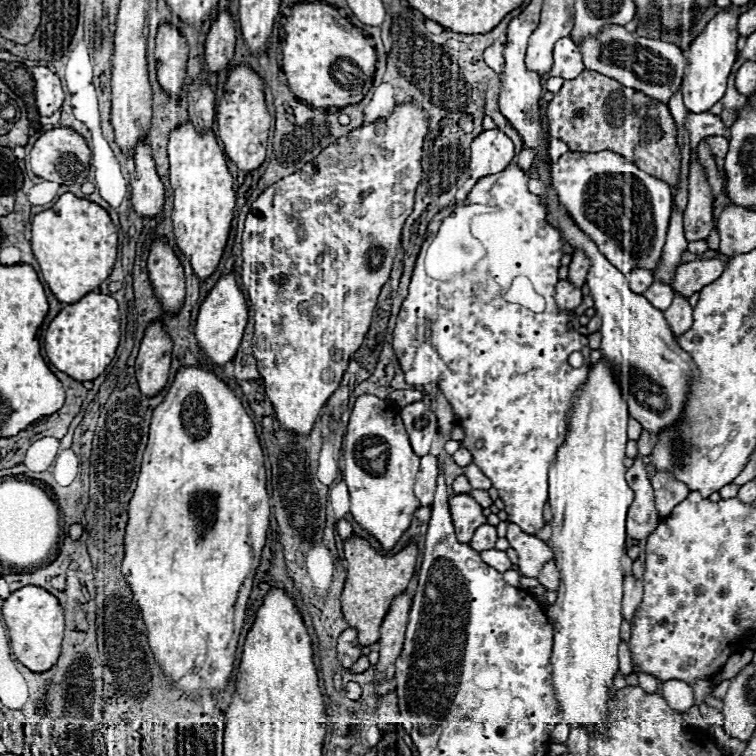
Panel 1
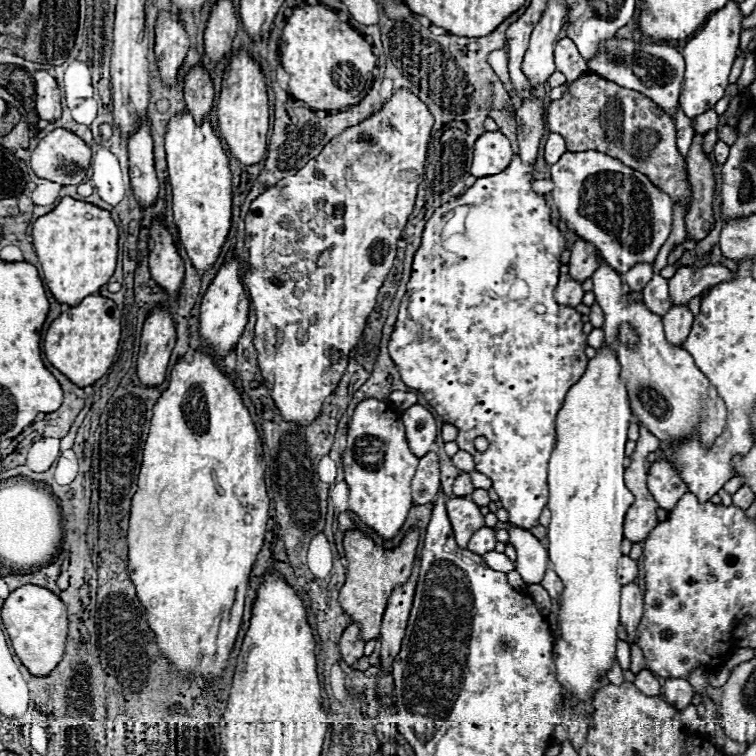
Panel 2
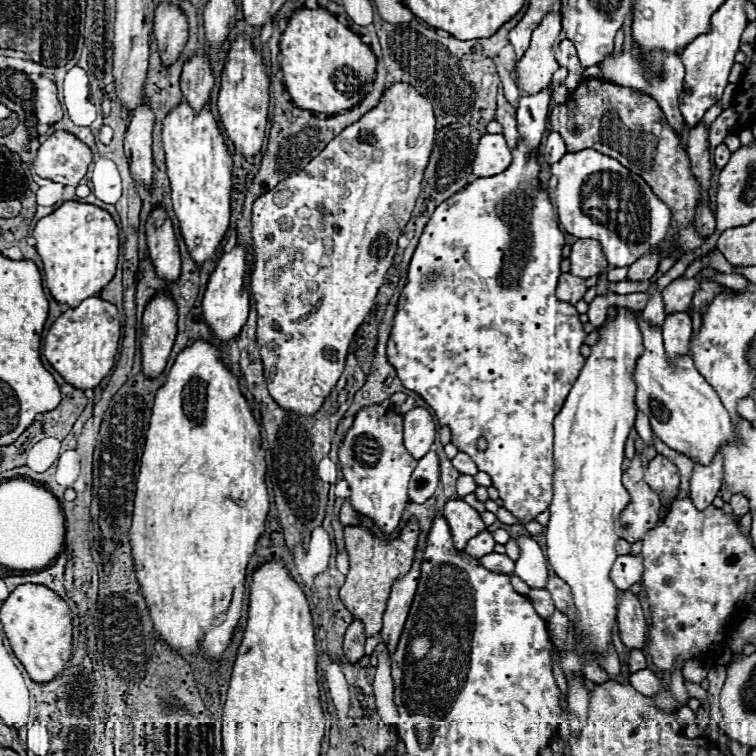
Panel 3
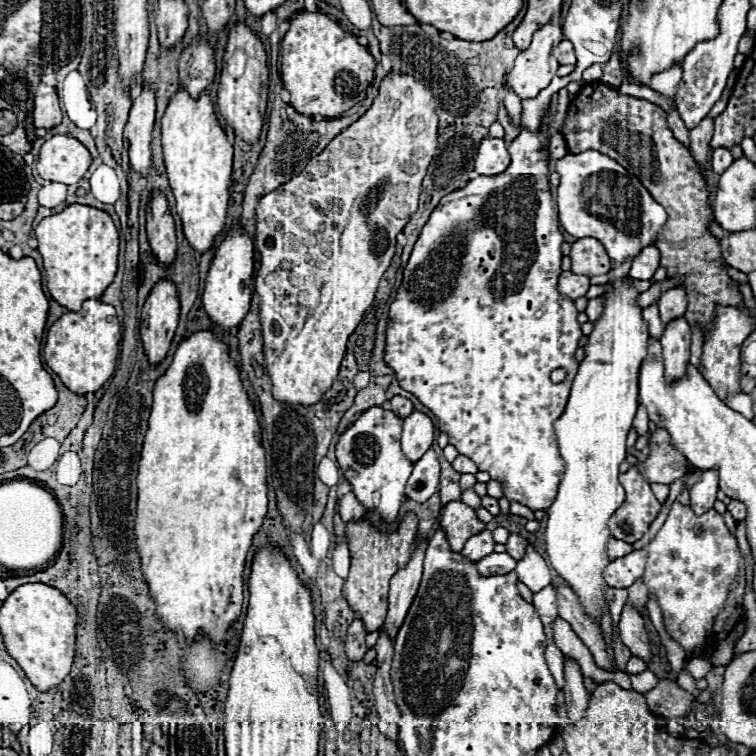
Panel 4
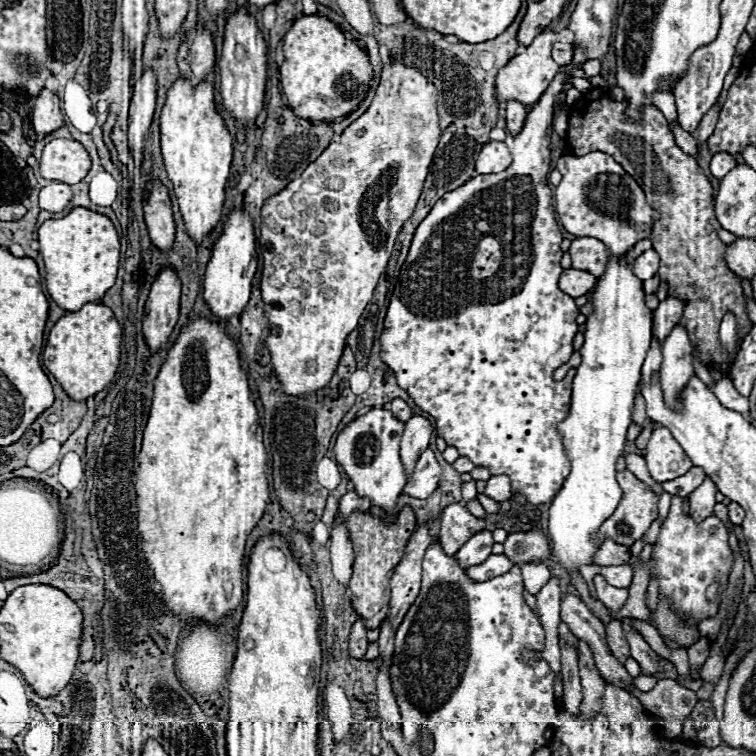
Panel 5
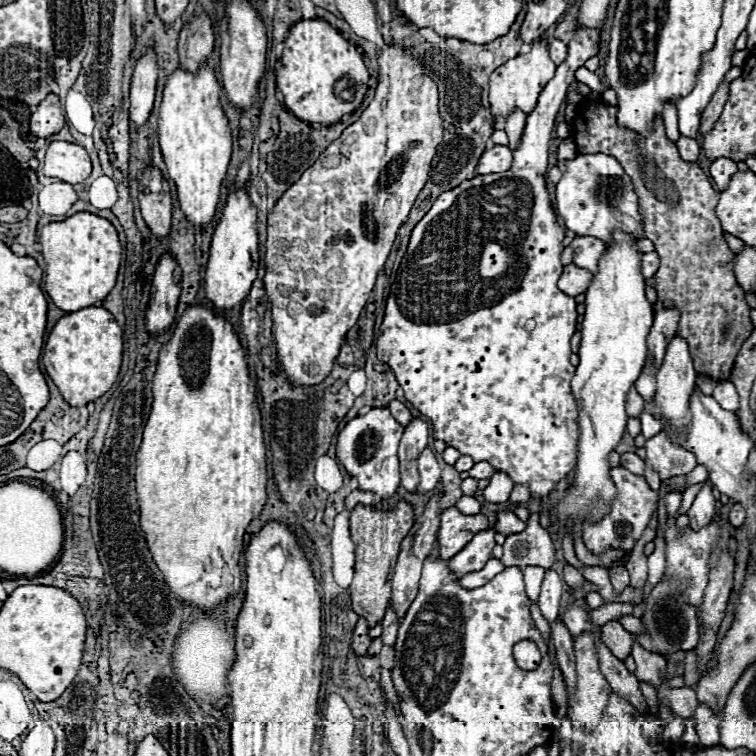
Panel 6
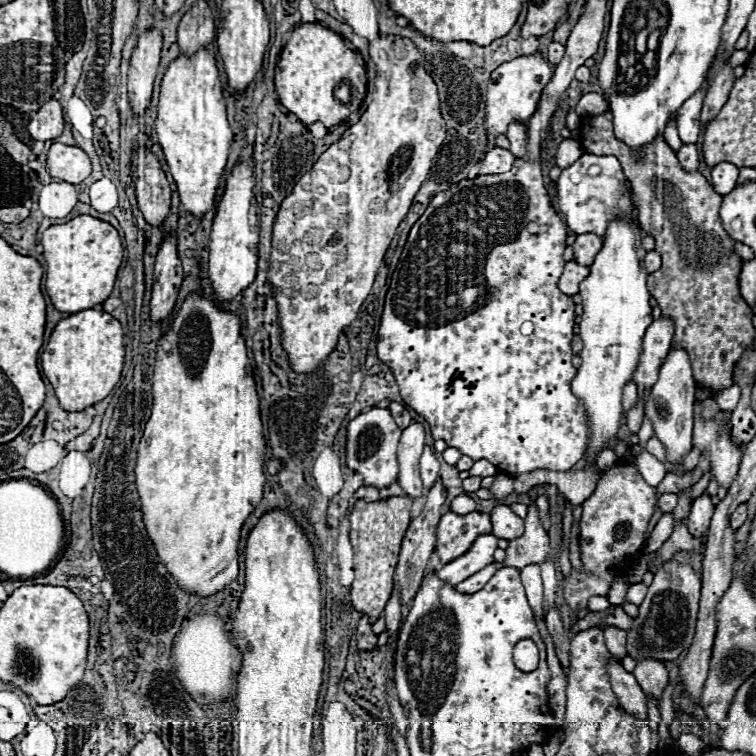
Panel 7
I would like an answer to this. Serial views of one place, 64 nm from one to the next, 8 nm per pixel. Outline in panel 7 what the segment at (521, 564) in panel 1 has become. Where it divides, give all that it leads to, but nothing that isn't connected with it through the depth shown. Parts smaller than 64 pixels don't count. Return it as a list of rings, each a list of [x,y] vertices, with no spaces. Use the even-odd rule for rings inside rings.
[[[528,564],[520,570],[520,578],[528,596],[528,602],[532,606],[534,618],[542,620],[544,610],[542,610],[542,578],[540,578],[540,566],[538,564]]]

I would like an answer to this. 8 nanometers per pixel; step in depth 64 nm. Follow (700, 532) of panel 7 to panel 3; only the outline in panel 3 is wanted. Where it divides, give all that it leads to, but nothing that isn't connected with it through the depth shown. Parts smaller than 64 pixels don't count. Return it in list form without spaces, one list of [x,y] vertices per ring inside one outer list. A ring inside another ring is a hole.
[[[718,454],[712,464],[702,466],[694,464],[694,472],[690,478],[690,498],[698,510],[704,510],[712,504],[722,488],[722,456]]]

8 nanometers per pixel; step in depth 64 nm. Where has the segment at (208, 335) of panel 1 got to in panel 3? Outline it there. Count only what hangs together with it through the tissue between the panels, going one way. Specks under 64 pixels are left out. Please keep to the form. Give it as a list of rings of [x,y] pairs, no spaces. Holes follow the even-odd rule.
[[[236,244],[232,250],[228,252],[222,252],[214,272],[210,274],[210,280],[208,280],[208,286],[206,286],[206,292],[204,292],[204,298],[202,298],[202,312],[204,312],[204,318],[206,318],[206,324],[208,328],[212,330],[212,334],[222,340],[222,342],[228,342],[232,338],[236,338],[242,330],[242,326],[246,324],[246,318],[248,318],[248,310],[250,310],[250,294],[244,286],[244,280],[246,280],[246,246],[240,246]]]

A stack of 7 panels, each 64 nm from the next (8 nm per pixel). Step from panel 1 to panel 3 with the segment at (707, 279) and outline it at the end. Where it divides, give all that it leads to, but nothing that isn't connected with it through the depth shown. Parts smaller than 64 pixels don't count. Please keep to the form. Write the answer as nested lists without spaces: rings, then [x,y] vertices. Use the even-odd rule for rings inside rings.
[[[718,274],[716,280],[732,290],[746,290],[746,286],[748,286],[748,282],[742,274]],[[676,278],[670,286],[662,290],[662,300],[664,300],[664,312],[674,314],[688,310],[690,300],[694,292],[698,290],[698,280],[696,278]]]

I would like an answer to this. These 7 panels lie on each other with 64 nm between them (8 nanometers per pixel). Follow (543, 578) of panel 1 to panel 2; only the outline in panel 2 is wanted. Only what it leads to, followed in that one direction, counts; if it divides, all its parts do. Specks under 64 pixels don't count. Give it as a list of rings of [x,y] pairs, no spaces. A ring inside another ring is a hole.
[[[552,568],[546,570],[544,580],[542,580],[542,586],[548,590],[548,594],[552,596],[552,600],[556,600],[556,602],[562,600],[562,590],[564,590],[564,586],[562,586],[562,580],[556,576],[556,572],[554,572]]]

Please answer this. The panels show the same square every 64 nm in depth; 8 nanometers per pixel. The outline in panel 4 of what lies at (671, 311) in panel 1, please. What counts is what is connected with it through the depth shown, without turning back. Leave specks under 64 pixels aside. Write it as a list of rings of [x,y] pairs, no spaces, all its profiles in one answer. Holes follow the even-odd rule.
[[[684,318],[672,320],[662,338],[662,360],[666,382],[674,382],[674,378],[684,378],[688,360],[690,360],[690,326]]]

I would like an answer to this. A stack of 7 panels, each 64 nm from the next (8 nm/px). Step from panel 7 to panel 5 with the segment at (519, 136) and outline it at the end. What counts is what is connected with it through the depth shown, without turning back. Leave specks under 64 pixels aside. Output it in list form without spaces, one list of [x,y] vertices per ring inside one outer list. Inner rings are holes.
[[[520,102],[506,104],[506,130],[510,132],[510,140],[514,138],[514,134],[518,134],[518,130],[522,130],[526,114],[528,114],[528,110]]]

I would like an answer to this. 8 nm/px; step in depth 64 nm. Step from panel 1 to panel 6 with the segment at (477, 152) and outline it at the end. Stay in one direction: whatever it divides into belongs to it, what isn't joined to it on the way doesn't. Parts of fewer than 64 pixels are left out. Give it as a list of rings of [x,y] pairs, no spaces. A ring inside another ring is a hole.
[[[492,146],[486,150],[478,162],[478,174],[498,174],[506,172],[512,166],[512,150],[508,146]]]

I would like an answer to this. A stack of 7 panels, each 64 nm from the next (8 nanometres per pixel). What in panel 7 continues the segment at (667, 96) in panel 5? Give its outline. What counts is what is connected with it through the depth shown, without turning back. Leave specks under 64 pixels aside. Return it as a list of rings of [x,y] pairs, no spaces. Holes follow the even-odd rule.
[[[670,122],[670,124],[666,126],[666,130],[664,130],[664,140],[666,140],[666,144],[668,144],[668,146],[670,146],[674,152],[678,152],[678,150],[680,150],[682,140],[678,138],[678,132],[676,132],[674,122]]]

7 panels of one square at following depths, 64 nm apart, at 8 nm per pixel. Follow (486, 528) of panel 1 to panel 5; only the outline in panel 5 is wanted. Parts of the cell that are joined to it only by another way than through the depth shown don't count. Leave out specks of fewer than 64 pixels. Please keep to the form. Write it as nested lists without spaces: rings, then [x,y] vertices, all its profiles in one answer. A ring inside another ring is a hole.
[[[480,530],[454,556],[458,558],[460,566],[466,566],[466,568],[478,566],[478,562],[484,562],[492,554],[492,544],[494,544],[492,532],[490,530]]]

